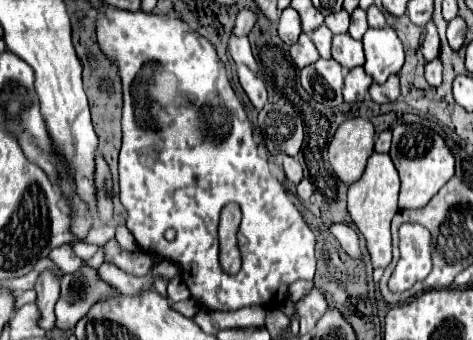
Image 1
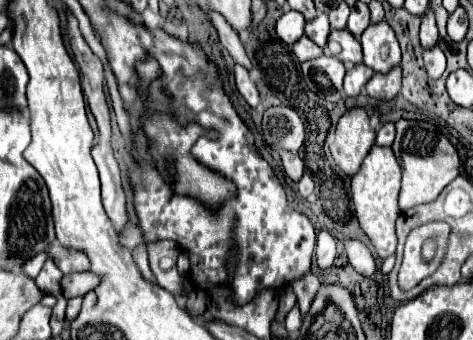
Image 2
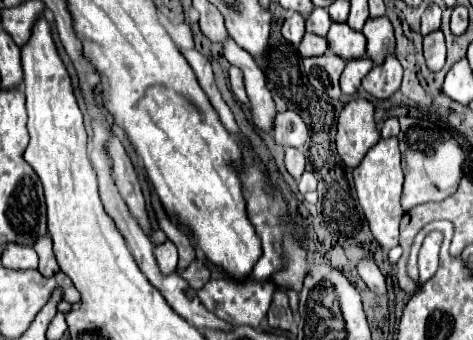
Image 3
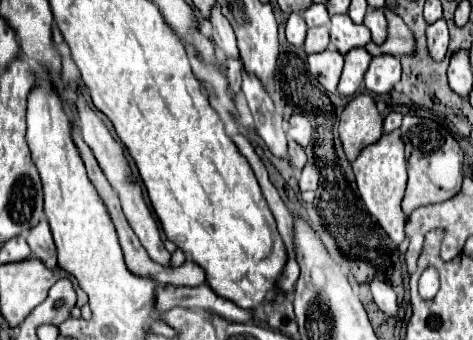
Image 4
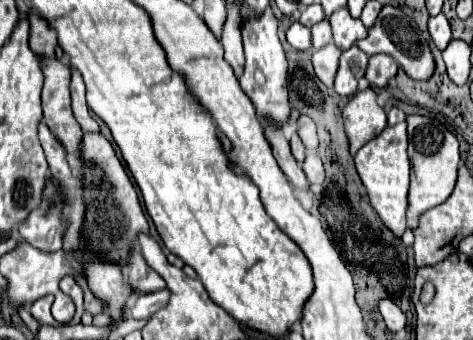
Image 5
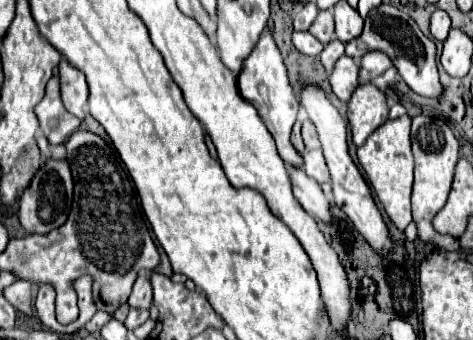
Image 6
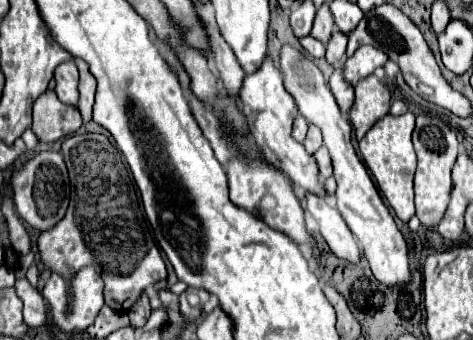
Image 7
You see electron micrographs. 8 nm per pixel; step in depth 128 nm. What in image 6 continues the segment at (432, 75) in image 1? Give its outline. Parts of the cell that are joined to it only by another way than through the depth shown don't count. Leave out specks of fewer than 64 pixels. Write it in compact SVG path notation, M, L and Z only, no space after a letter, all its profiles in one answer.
M436 10L432 14L432 22L430 22L430 32L434 38L438 40L446 40L448 36L448 30L450 30L450 16L444 12L444 10Z

